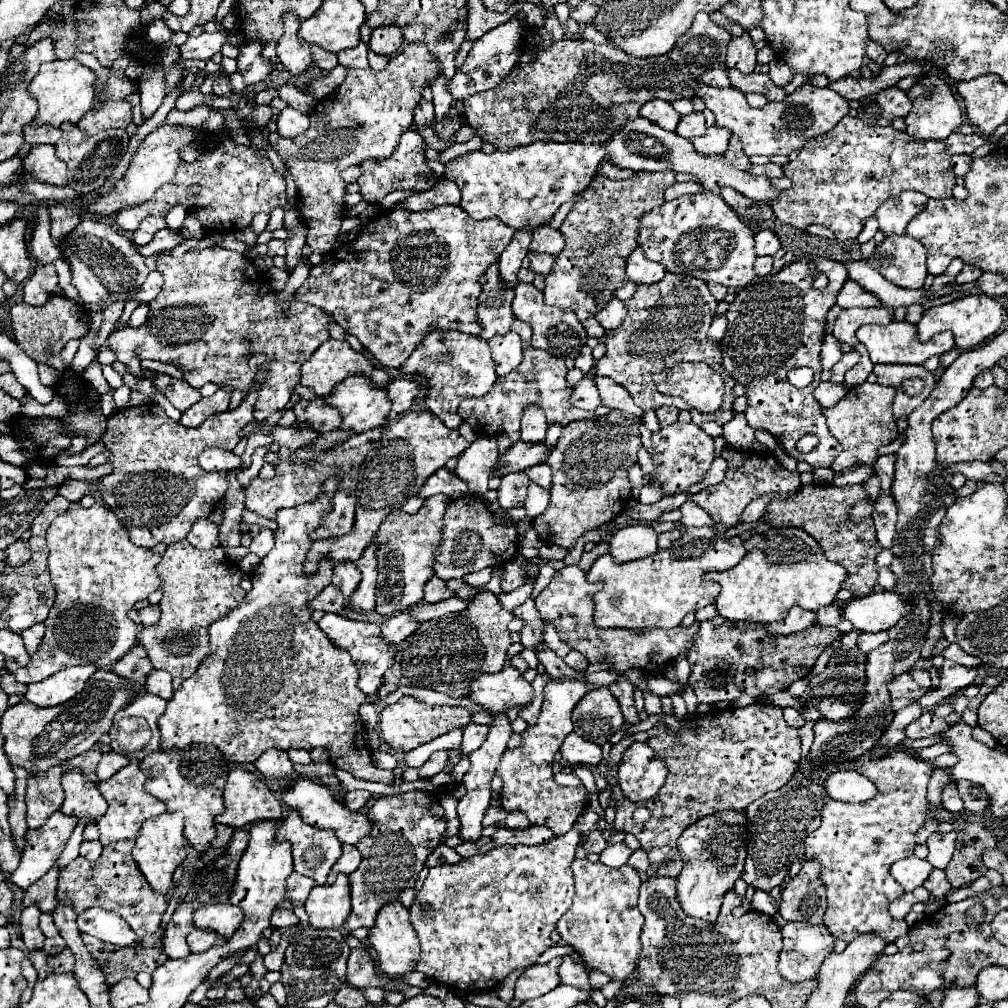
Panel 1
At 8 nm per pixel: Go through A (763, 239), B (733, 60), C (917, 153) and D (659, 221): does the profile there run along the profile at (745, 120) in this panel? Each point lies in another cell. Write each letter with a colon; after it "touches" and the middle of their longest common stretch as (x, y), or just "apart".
A: apart
B: apart
C: touches (823, 133)
D: apart

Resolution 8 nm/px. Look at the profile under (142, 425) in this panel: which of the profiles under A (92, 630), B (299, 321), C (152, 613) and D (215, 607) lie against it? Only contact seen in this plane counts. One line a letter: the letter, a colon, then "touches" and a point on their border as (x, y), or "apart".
A: touches (122, 524)
B: touches (255, 401)
C: apart
D: touches (176, 541)

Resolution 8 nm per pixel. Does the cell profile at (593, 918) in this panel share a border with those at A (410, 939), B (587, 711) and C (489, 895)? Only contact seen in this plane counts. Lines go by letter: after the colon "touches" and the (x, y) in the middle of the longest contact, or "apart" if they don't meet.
A: apart
B: apart
C: touches (573, 895)

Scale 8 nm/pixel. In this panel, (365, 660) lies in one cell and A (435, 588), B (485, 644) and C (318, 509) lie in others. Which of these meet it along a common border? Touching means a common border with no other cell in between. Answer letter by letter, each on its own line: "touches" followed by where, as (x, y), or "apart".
A: apart
B: touches (392, 663)
C: touches (349, 654)

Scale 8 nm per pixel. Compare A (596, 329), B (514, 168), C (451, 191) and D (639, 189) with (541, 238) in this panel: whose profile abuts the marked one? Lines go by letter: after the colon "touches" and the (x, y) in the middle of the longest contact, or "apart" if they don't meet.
A: apart
B: touches (540, 225)
C: apart
D: touches (563, 240)

